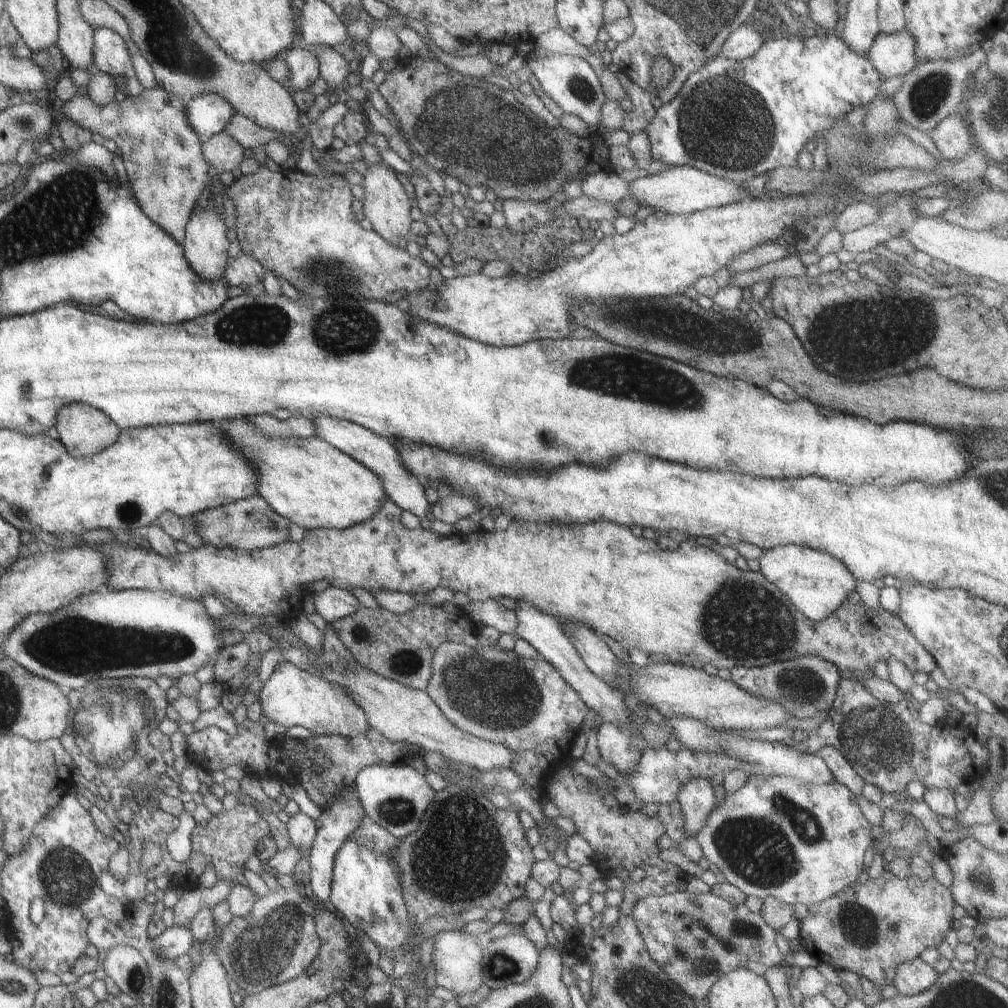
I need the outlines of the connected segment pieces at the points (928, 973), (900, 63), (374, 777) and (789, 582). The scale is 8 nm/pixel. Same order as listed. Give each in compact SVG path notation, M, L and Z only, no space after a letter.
M916 957L898 966L893 985L901 995L915 995L930 988L936 982L938 975L934 966Z
M906 30L898 34L879 32L869 48L868 58L884 81L904 76L916 64L914 38Z
M409 763L400 766L366 766L358 772L355 788L365 815L378 826L388 830L392 836L400 838L416 832L424 811L436 798L437 792L428 785L424 774L417 772Z
M796 544L780 545L764 550L757 560L760 564L758 572L786 594L798 612L810 620L819 621L830 616L856 588L856 578L842 562L838 562L831 554L815 548Z

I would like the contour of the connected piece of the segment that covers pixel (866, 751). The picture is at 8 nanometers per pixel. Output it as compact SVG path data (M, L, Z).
M841 679L831 712L818 728L808 732L806 740L782 740L800 754L815 754L822 746L833 746L865 779L878 787L882 794L904 792L910 782L933 785L953 791L960 783L980 780L987 770L989 750L980 742L955 736L956 724L948 722L948 734L937 725L918 720L916 709L900 703L874 698L858 680Z

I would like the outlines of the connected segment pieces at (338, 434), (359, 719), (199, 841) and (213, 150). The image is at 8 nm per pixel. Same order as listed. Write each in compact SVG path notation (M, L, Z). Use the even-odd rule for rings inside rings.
M318 414L311 420L314 424L314 437L326 441L330 446L334 446L356 462L360 462L362 466L366 466L372 474L376 474L376 478L382 480L382 488L384 488L388 499L395 502L402 511L408 510L424 520L426 512L432 508L427 500L426 485L418 482L418 478L404 468L402 458L390 439L384 438L359 424L336 417Z
M284 660L277 663L274 673L260 689L260 708L262 714L276 724L286 727L304 726L318 735L338 735L352 738L369 728L366 714L362 712L343 686L320 678L312 670L302 670Z
M236 803L231 810L224 809L219 814L213 814L206 826L196 826L198 835L193 835L193 850L204 852L211 856L208 866L214 868L217 882L220 880L234 880L240 885L247 885L244 879L244 863L250 856L256 855L258 840L270 833L270 826L262 815L256 812L252 805Z
M224 131L213 134L201 143L203 157L218 171L232 171L245 159L243 146Z

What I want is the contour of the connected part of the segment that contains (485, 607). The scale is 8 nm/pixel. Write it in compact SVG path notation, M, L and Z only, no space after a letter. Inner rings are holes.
M496 599L473 600L461 612L480 626L492 626L500 633L513 634L518 628L517 614Z

